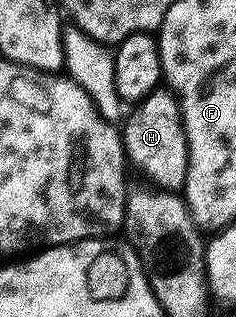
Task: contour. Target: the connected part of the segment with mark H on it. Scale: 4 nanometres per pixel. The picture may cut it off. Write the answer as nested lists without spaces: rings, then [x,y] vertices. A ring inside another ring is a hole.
[[[155,90],[137,105],[134,113],[127,115],[124,120],[126,129],[121,129],[122,146],[126,149],[126,159],[134,164],[151,180],[151,185],[162,190],[178,190],[186,182],[186,135],[182,130],[182,115],[178,111],[178,103],[173,93],[168,90]]]

